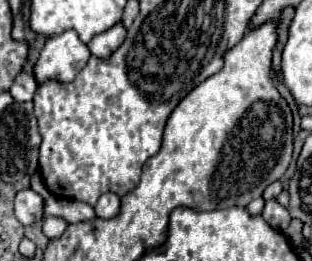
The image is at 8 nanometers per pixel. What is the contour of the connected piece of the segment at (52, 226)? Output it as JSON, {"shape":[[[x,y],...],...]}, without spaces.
{"shape":[[[46,216],[46,218],[44,218],[44,234],[46,234],[50,240],[60,238],[66,228],[68,228],[68,222],[62,220],[62,218],[56,218],[56,216]]]}

